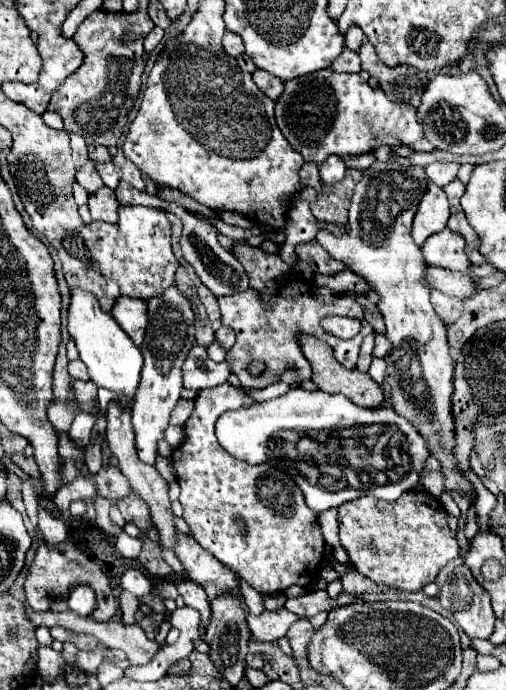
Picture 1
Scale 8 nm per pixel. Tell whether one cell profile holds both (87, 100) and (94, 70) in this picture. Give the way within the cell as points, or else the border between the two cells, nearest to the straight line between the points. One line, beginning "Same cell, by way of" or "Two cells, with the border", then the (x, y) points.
Same cell, by way of (94, 85)

